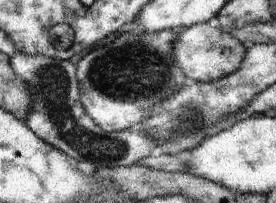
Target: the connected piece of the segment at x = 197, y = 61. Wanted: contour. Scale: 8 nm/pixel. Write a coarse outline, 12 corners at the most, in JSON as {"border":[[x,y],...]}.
{"border":[[210,23],[177,30],[176,64],[207,83],[241,65],[242,43]]}

